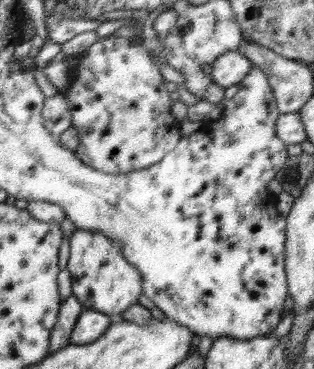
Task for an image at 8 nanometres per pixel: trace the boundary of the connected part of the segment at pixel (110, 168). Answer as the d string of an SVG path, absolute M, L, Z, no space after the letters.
M101 38L84 54L72 58L69 68L70 86L64 96L68 98L68 108L72 112L71 125L78 128L80 136L74 155L84 164L109 174L128 173L158 163L176 146L181 136L176 131L179 122L170 110L173 104L170 88L149 49L134 44L129 38Z

